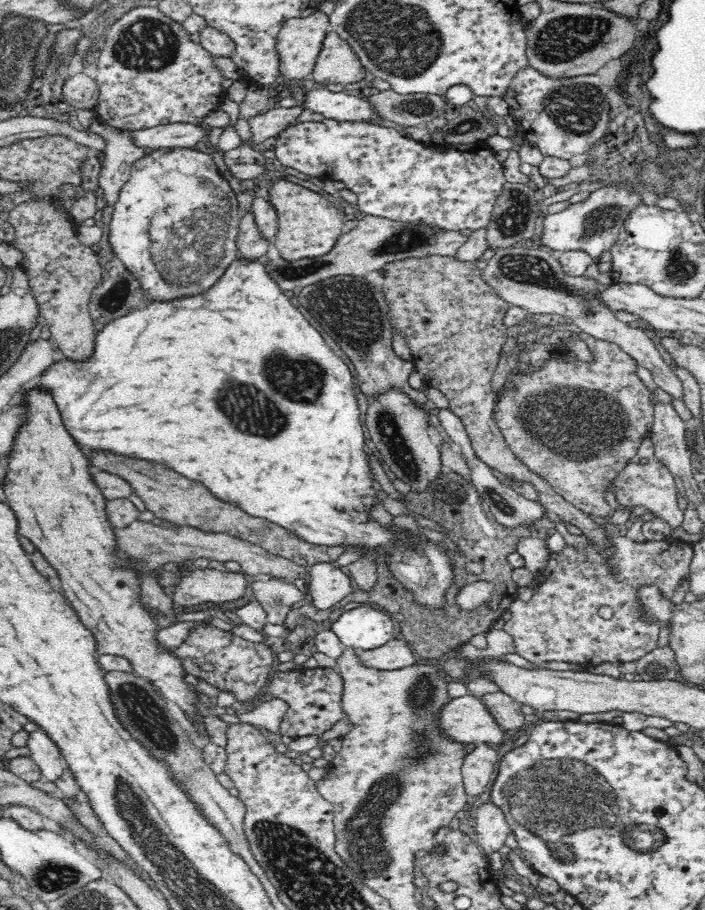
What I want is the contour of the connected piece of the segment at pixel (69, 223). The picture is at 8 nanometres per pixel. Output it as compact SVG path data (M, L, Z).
M36 198L23 204L9 205L5 210L6 221L14 228L14 240L10 243L21 254L19 267L28 277L29 292L36 301L39 316L50 327L48 334L56 348L62 351L63 358L72 362L88 362L94 356L96 348L96 330L89 310L92 289L100 284L104 266L100 263L97 248L84 244L79 239L78 223L74 222L71 212L64 208L59 198Z

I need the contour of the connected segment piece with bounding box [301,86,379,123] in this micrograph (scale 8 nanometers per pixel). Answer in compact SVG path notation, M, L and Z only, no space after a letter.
M325 88L311 89L303 94L301 106L305 110L318 112L325 118L350 122L379 123L372 116L362 97L348 96L342 92L333 92Z

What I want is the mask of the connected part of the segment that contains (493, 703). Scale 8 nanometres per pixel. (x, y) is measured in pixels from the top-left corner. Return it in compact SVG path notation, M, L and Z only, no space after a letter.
M500 691L494 694L482 694L479 700L507 734L524 727L525 718L521 710L523 705L514 699L514 696Z

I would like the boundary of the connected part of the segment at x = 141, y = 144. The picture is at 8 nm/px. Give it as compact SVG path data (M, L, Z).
M178 124L162 125L156 129L130 131L130 143L141 149L169 151L175 148L192 149L205 139L207 128L203 125Z

